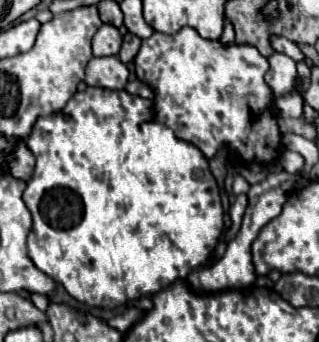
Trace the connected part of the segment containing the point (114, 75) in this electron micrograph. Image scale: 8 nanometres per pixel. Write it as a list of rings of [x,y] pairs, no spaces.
[[[94,57],[86,67],[86,85],[106,87],[106,89],[124,89],[128,81],[128,69],[120,63],[118,57]]]

